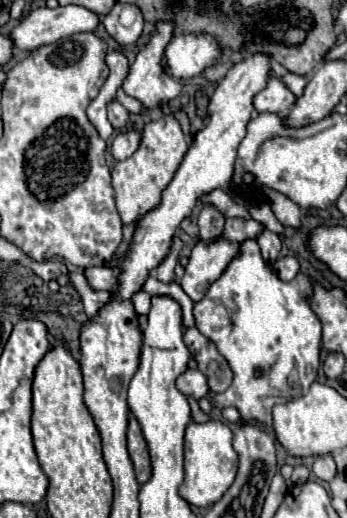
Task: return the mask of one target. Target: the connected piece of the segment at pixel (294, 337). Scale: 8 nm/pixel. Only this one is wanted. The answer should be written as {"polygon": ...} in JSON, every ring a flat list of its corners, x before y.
{"polygon":[[246,239,240,243,238,255,228,263,226,271,210,285,206,295,194,305,194,317,196,317,198,331,216,343,220,355,228,361,228,365,234,373,234,381,224,393,210,393,216,407,220,407,220,409,236,407,242,415,242,421,260,423,266,429,272,427,272,405,280,403,280,399,284,399,286,395,292,395,298,389,294,387,294,389,290,389,290,393,286,391,284,395,278,391,278,395,276,395,270,387,270,381,266,377,256,377,254,371,258,367,262,367,262,369,272,367,280,355,290,357,290,359,298,359,300,365,310,365,312,369,318,369,322,325,320,325,320,319,316,317,316,313,308,305,310,295,312,295,310,281,304,273,300,273,300,277,296,277,294,281,284,283,276,275,276,271,270,267,270,263,266,263,262,259,262,253,260,253,256,239]]}

